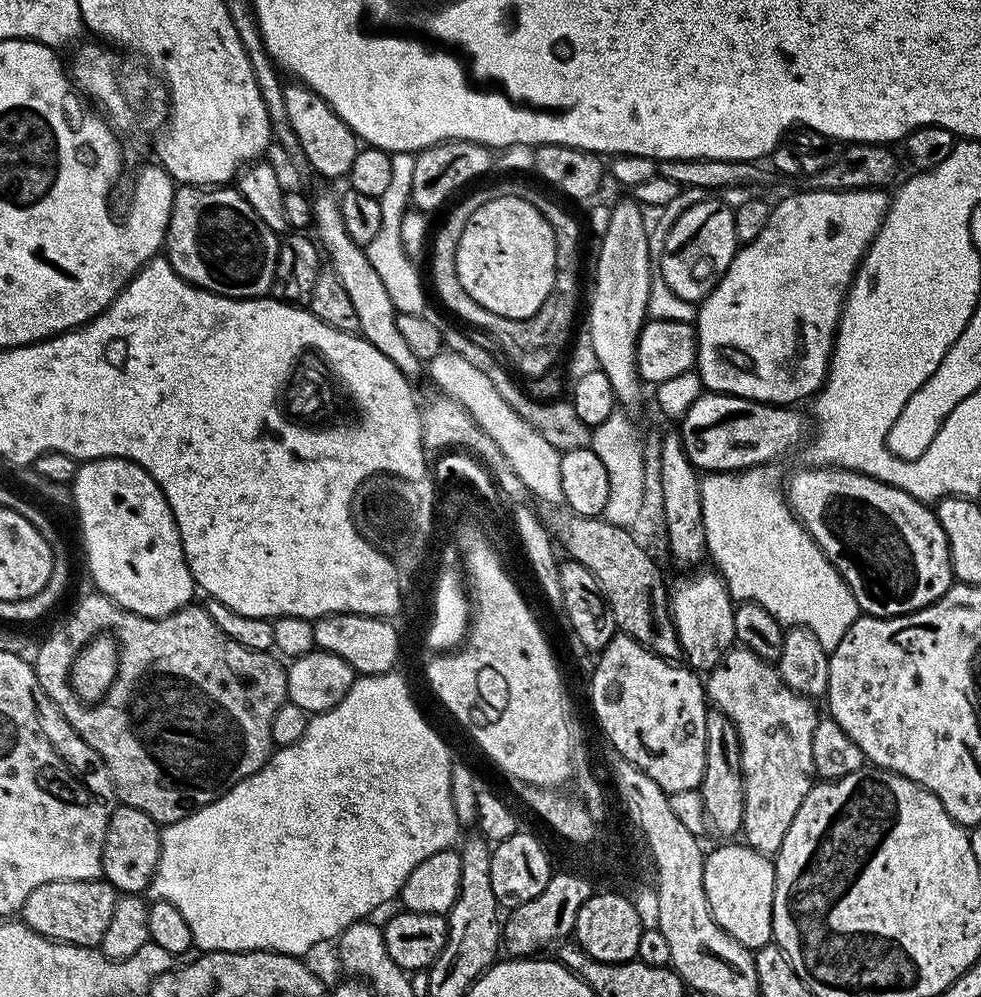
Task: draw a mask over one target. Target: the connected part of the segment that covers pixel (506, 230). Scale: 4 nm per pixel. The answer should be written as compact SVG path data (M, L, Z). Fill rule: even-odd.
M522 197L496 198L478 206L462 230L456 251L462 290L507 320L530 320L546 302L556 277L556 243L550 222Z

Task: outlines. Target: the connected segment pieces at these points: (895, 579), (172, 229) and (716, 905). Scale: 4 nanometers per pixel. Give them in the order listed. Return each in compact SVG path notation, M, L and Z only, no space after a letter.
M804 466L801 472L796 472L786 480L786 499L797 520L803 524L808 535L812 537L819 548L824 552L832 565L838 570L838 574L846 581L849 590L854 594L856 605L860 607L861 613L866 616L880 616L884 620L891 616L905 616L911 612L922 610L926 606L933 604L938 598L942 598L951 590L954 577L952 574L952 555L946 534L938 522L935 511L925 501L916 500L910 494L890 486L886 482L874 479L861 472L852 472L848 468L838 468L835 466Z
M180 186L176 188L176 193L172 199L172 213L170 214L170 222L168 223L168 234L166 237L166 258L170 262L170 266L176 273L187 280L196 288L205 288L208 292L214 293L215 296L229 296L231 300L254 300L264 298L272 291L272 283L274 282L274 266L278 262L278 250L280 249L281 237L274 231L270 230L270 226L266 226L266 222L262 222L262 218L258 218L258 214L254 214L250 202L246 202L242 198L242 194L232 186Z
M724 842L704 858L704 889L710 910L726 930L742 946L753 950L773 943L772 903L776 885L775 863L765 853L756 852L747 843Z

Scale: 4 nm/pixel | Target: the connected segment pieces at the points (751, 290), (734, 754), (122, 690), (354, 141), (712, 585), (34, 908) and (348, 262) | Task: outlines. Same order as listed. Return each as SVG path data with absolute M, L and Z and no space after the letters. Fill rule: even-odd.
M879 187L849 192L807 191L796 192L773 207L766 230L754 242L737 247L726 274L722 274L712 293L699 301L694 321L694 368L707 391L792 406L795 400L815 397L823 388L848 287L888 213L890 196Z
M718 710L709 711L706 718L706 770L702 774L702 782L698 789L701 800L704 803L705 814L711 831L717 832L720 838L732 838L741 831L744 826L744 775L742 774L742 754L740 753L740 739L738 730L726 714Z
M92 590L89 596L84 596L77 602L72 617L57 632L50 633L39 643L38 662L34 662L32 668L36 671L38 686L42 686L42 694L46 694L46 698L50 698L50 702L54 702L56 711L62 714L62 718L66 718L66 722L70 722L70 726L76 731L78 738L82 738L82 742L86 742L86 746L90 746L100 755L112 779L112 786L116 789L117 801L126 806L134 806L134 810L142 810L142 814L150 814L150 818L154 818L156 823L161 826L177 824L182 817L189 816L191 812L196 812L202 806L214 802L222 794L229 792L238 782L250 778L250 774L257 772L272 757L274 745L270 738L270 722L274 722L274 714L278 710L278 706L282 706L288 700L288 674L285 665L283 663L280 665L281 661L275 655L246 650L246 646L238 646L238 642L234 642L234 638L226 638L226 634L222 634L222 630L218 630L218 626L214 626L214 618L210 618L210 614L203 606L179 608L178 611L171 612L168 616L139 616L126 611L125 608L115 604L111 598L99 591ZM101 633L111 634L114 637L119 647L119 660L116 677L113 678L108 692L89 706L72 688L72 683L69 680L69 665L63 664L60 660L65 660L65 662L75 660L78 653L76 640L87 642L95 639Z
M288 82L284 86L286 98L286 118L290 118L290 130L298 134L298 142L302 146L303 163L309 164L320 176L328 180L347 177L350 166L354 166L354 158L360 153L361 145L355 132L338 118L336 111L314 90L310 90L299 82Z
M697 571L693 580L684 580L670 596L672 621L678 630L680 650L687 667L700 674L711 672L728 649L736 644L734 614L736 609L724 577L715 571Z
M83 880L82 882L46 882L46 886L38 886L26 898L22 909L22 923L30 930L34 930L40 936L48 940L54 940L57 944L73 944L79 948L99 949L103 942L103 935L110 927L110 920L114 917L114 908L118 899L118 893L114 885L107 880Z
M320 192L317 196L313 195L311 201L315 239L327 263L328 260L332 263L329 264L331 271L336 273L338 282L342 282L346 294L350 297L350 303L358 313L359 335L363 336L366 342L370 342L370 346L382 350L382 354L386 354L386 358L390 358L390 362L394 362L394 366L398 366L398 370L402 370L404 376L416 378L419 372L421 375L422 362L418 354L411 352L410 346L406 346L402 334L398 334L396 329L398 313L394 302L390 302L390 294L382 282L382 277L378 275L378 270L374 270L374 266L370 266L367 251L359 248L354 238L350 238L346 226L342 223L339 199L335 195L332 197L328 192Z

